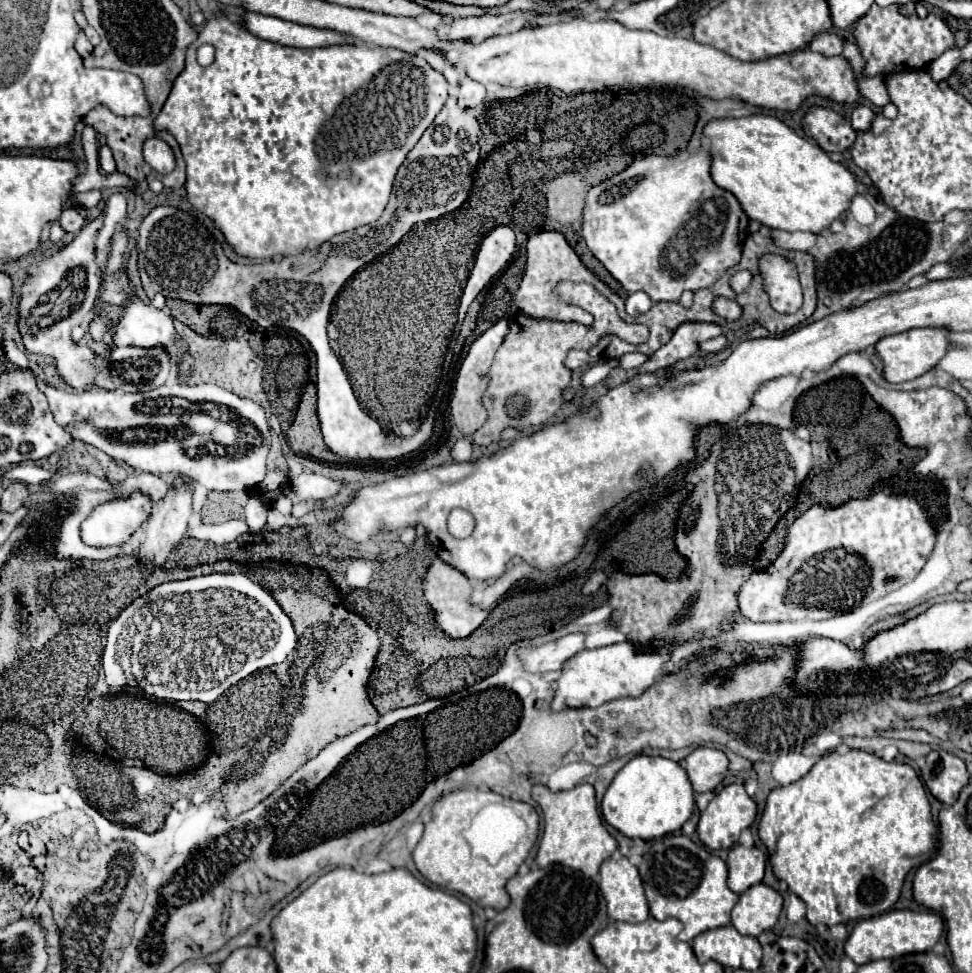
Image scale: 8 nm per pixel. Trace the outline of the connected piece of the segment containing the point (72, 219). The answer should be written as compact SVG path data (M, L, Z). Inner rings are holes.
M65 209L61 213L61 219L59 219L61 227L67 231L67 233L77 233L83 225L85 225L85 219L83 215L77 211L77 209Z

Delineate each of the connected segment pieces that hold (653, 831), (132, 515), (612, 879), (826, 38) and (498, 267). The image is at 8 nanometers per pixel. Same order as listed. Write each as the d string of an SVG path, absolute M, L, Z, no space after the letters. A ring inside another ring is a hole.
M633 757L613 779L603 801L603 819L629 839L659 839L681 831L683 823L693 815L693 789L685 769L663 757Z
M135 493L127 499L115 499L95 507L81 525L81 537L87 545L121 545L151 515L151 499Z
M625 857L607 859L601 865L601 893L607 901L607 913L615 921L641 923L649 917L643 883L635 865Z
M817 33L809 41L809 49L821 55L841 55L841 39L835 33Z
M501 225L491 229L479 243L473 269L469 271L463 295L459 299L459 323L463 323L469 305L473 299L486 287L492 279L497 277L497 273L503 271L510 263L514 252L518 251L518 244L515 233L511 227Z

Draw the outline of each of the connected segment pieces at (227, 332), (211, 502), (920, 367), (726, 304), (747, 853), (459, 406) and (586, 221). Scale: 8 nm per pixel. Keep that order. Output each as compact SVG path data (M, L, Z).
M167 299L171 315L203 337L235 337L247 321L237 309L225 305L195 305L181 299Z
M215 493L207 495L207 503L201 509L201 521L217 523L231 521L231 511L245 511L249 501L247 493Z
M909 329L897 335L887 335L885 339L879 339L875 343L875 353L883 361L883 379L889 383L901 383L901 381L911 381L929 369L935 367L935 363L947 353L949 349L949 339L947 339L947 329Z
M715 299L713 301L713 309L717 315L733 321L733 319L739 319L741 315L741 307L737 301L729 301L729 299Z
M735 845L727 857L729 867L729 889L733 893L743 893L749 887L761 883L765 873L765 855L757 847Z
M501 319L495 325L491 325L481 337L477 337L471 343L471 347L467 351L467 357L461 363L461 369L459 369L459 375L457 375L457 381L455 381L455 391L453 391L453 397L451 397L449 405L451 405L451 415L455 419L455 425L463 435L473 435L485 423L487 413L481 405L481 393L487 387L487 371L491 367L495 351L499 349L499 345L503 343L503 337L507 335L507 329L509 329L507 319Z
M699 151L685 159L677 155L649 155L589 189L583 211L583 239L627 293L645 291L653 303L677 301L683 291L711 287L729 267L739 263L749 217L743 213L733 193L723 191L711 181L709 167L709 151Z

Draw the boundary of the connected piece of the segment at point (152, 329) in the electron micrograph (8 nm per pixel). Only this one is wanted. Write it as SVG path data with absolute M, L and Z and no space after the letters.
M133 295L131 305L123 309L121 319L115 323L117 331L111 335L115 345L137 345L137 347L153 347L165 345L167 351L183 351L187 353L187 345L175 335L173 319L153 305L143 305Z

